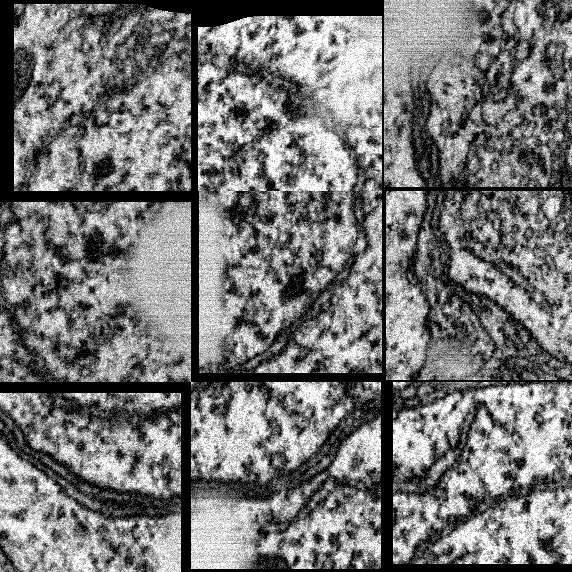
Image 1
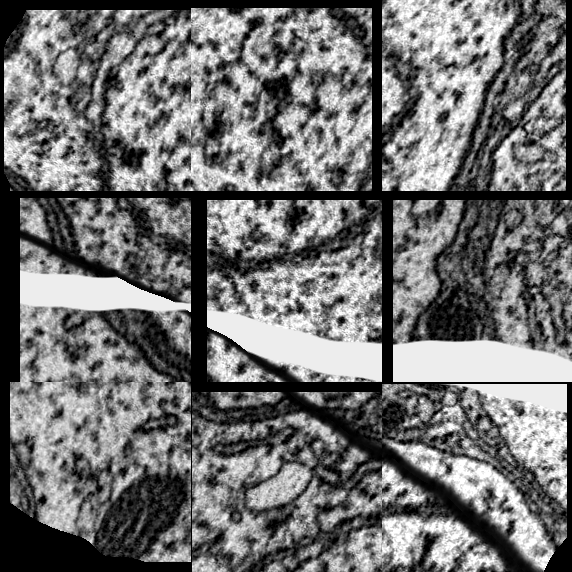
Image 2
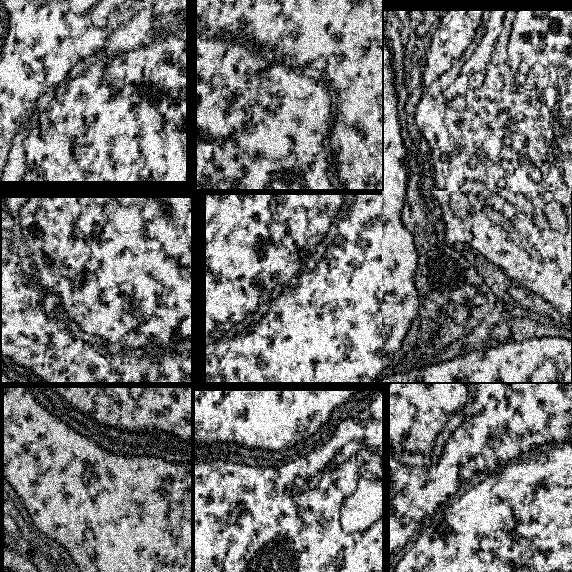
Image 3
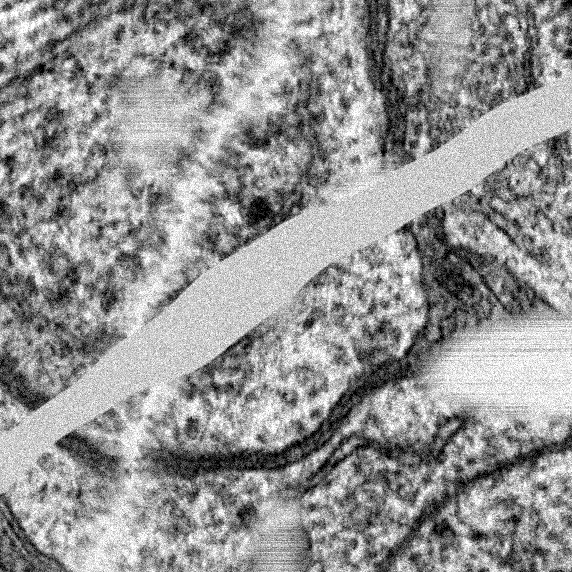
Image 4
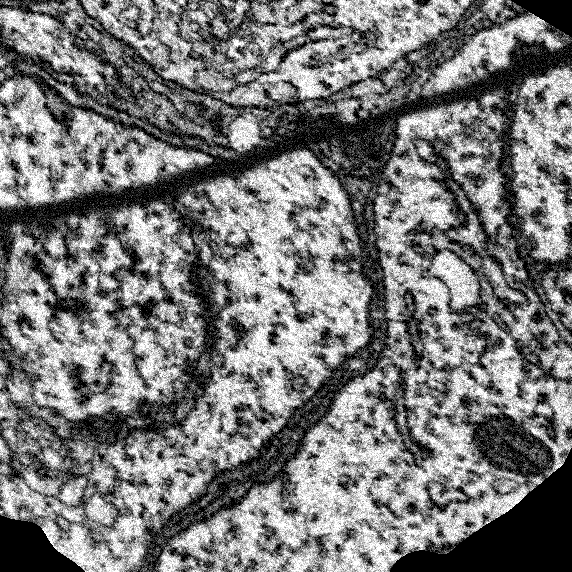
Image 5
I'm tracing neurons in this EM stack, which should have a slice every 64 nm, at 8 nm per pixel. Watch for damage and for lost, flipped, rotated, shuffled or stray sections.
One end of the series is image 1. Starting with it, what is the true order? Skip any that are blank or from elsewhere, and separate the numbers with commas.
1, 4, 3, 2, 5

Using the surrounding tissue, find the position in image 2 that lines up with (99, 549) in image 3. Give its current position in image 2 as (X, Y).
(24, 390)

